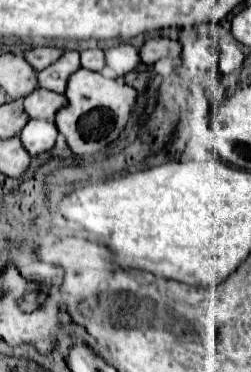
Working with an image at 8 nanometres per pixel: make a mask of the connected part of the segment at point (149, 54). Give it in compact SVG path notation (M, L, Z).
M152 37L140 47L140 57L146 65L152 65L162 57L180 57L180 45L168 37Z

